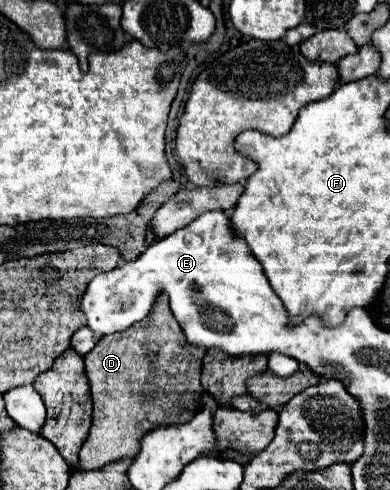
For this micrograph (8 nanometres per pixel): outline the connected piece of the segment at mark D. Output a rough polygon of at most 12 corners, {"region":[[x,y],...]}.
{"region":[[165,298],[85,356],[93,424],[77,468],[133,458],[189,422],[203,348]]}

